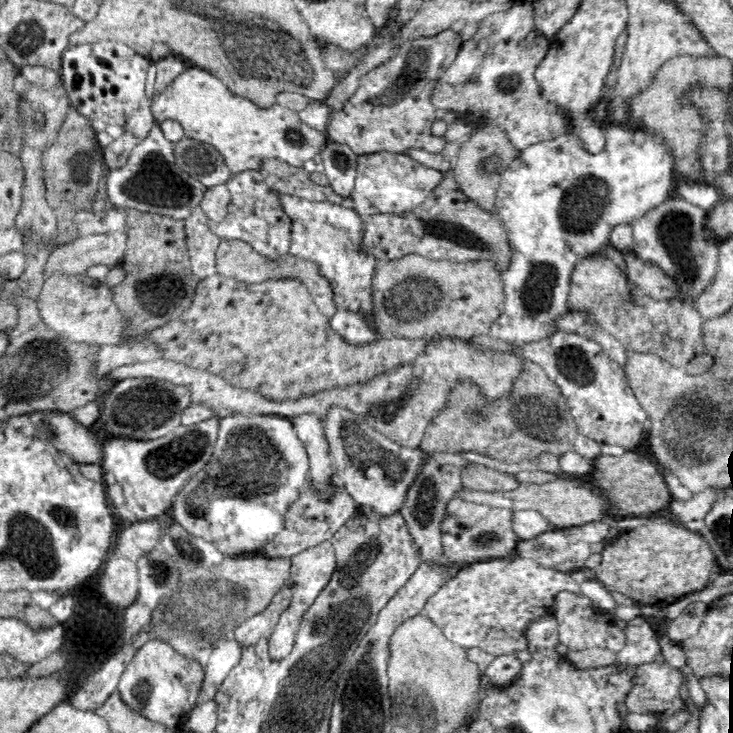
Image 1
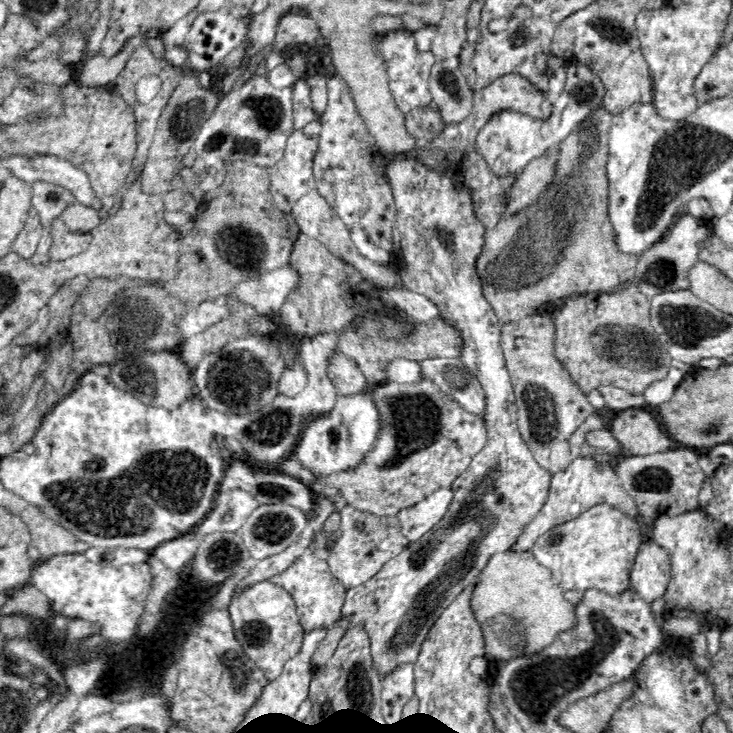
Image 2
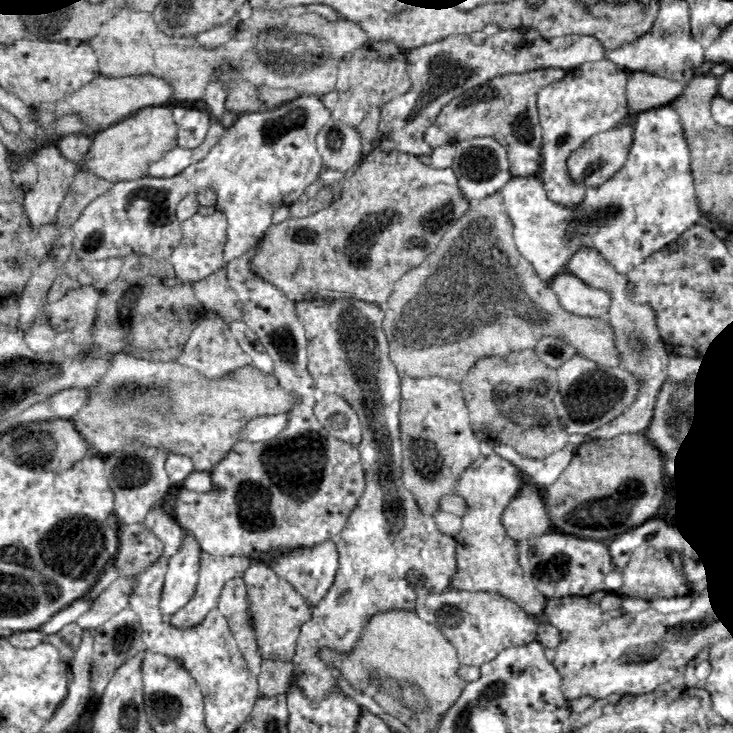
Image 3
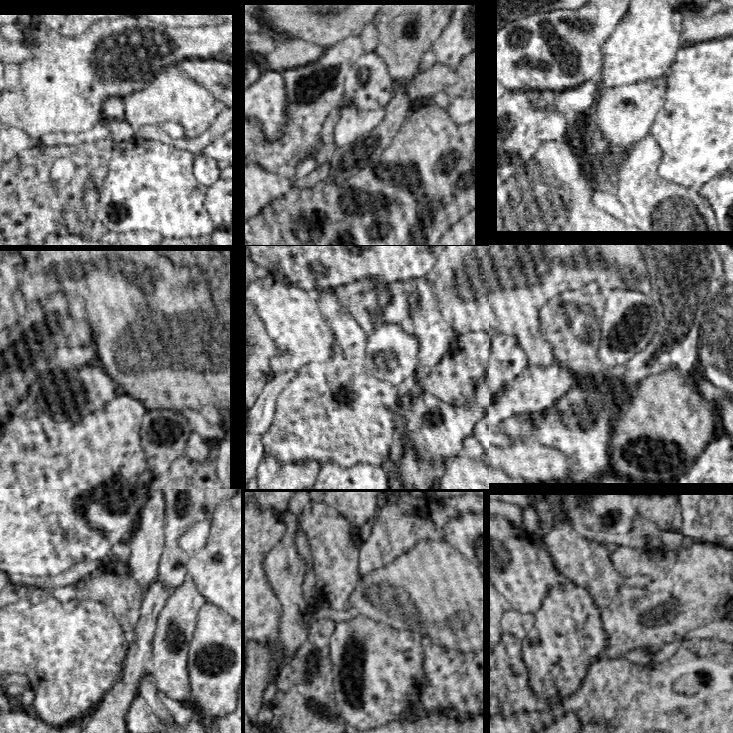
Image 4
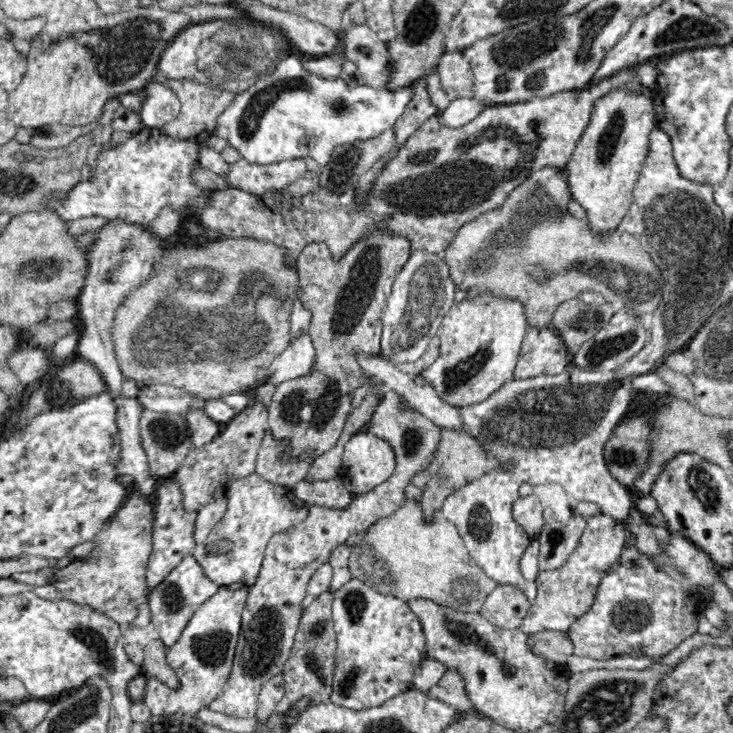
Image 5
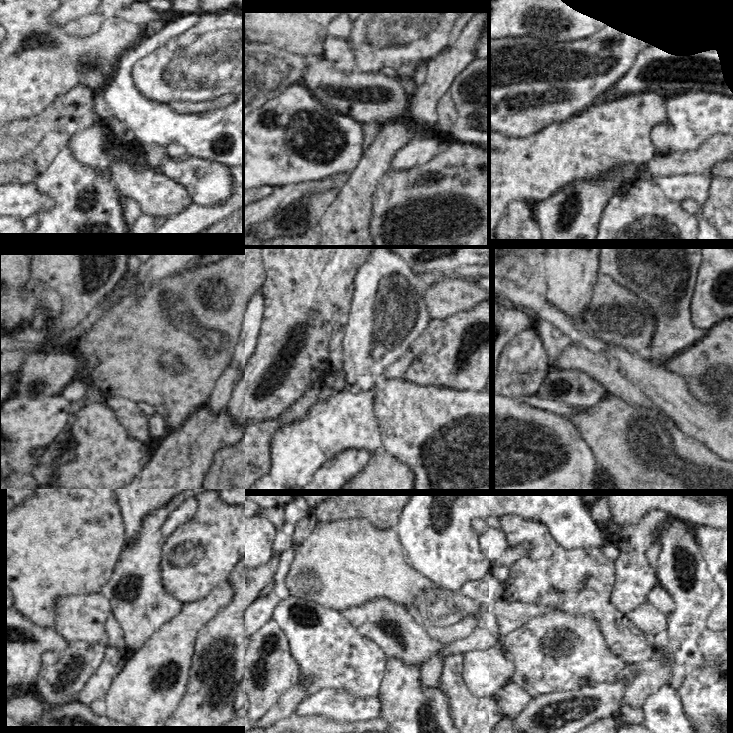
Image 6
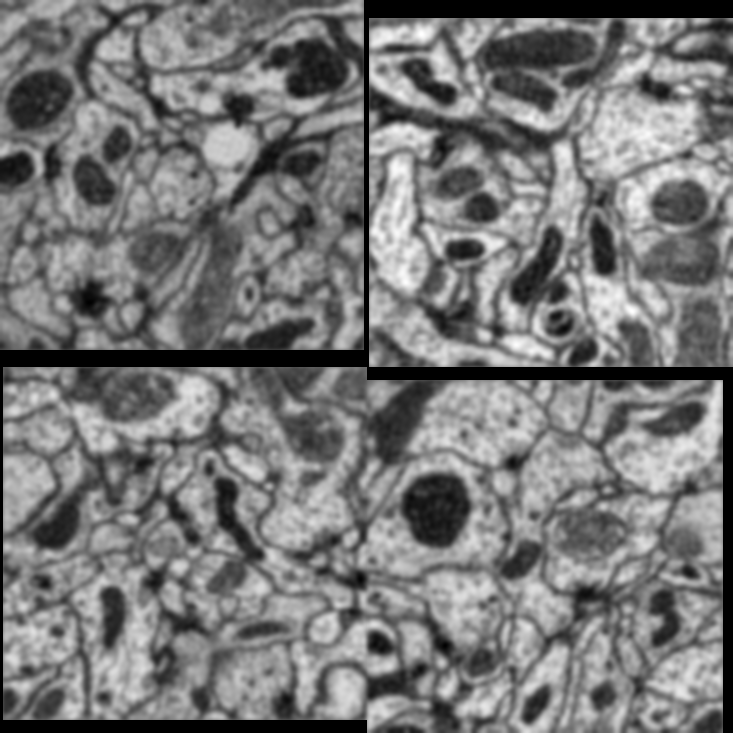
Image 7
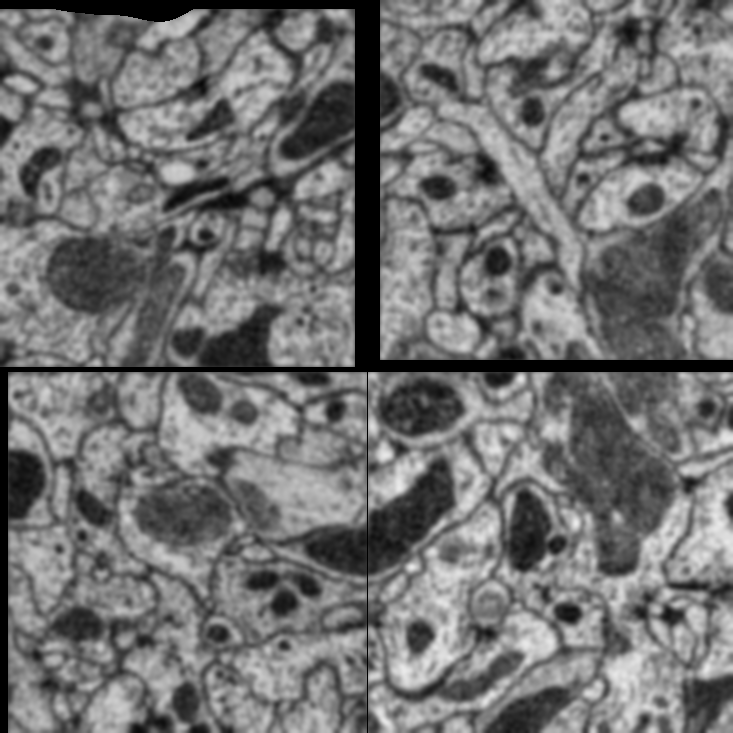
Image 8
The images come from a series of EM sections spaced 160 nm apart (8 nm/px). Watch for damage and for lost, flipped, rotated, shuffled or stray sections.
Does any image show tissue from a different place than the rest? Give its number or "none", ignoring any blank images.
none

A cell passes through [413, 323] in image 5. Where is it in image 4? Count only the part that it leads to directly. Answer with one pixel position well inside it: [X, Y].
[390, 357]

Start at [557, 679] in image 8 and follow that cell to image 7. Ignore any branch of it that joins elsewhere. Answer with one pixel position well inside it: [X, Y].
[185, 693]

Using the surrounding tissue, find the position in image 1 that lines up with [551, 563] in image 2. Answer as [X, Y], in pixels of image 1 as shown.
[434, 608]

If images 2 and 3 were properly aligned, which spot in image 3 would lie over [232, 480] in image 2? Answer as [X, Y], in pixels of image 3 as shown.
[140, 559]

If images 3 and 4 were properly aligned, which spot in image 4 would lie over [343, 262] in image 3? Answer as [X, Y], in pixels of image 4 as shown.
[379, 227]

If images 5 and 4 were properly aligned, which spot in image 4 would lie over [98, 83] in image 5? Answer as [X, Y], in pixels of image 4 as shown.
[82, 84]

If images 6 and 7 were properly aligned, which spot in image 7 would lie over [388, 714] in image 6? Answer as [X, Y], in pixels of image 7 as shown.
[76, 655]

